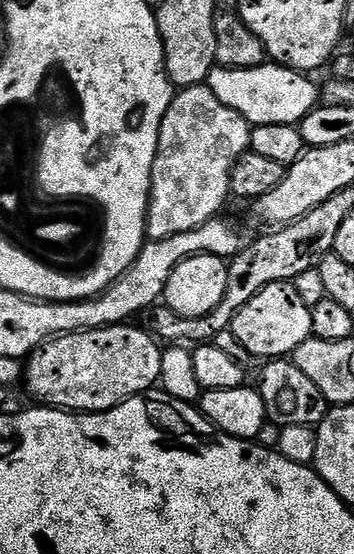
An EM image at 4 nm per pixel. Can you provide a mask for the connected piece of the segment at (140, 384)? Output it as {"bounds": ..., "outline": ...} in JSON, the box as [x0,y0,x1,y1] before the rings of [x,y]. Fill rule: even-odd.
{"bounds":[26,324,162,414],"outline":[[[136,324],[107,326],[101,330],[80,330],[77,334],[61,334],[59,338],[44,343],[26,362],[28,394],[33,403],[44,408],[55,408],[81,414],[100,414],[137,396],[144,396],[160,381],[162,356],[161,343],[147,329],[139,330]]]}

